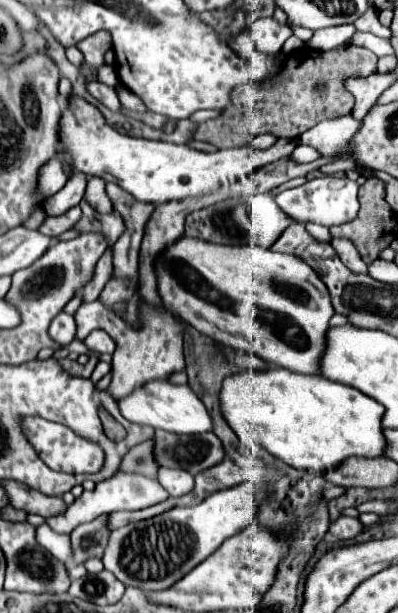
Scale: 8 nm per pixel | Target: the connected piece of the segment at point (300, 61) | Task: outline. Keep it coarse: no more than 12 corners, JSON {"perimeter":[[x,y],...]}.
{"perimeter":[[350,42],[298,50],[260,82],[242,134],[298,138],[350,114],[344,78],[378,56]]}

